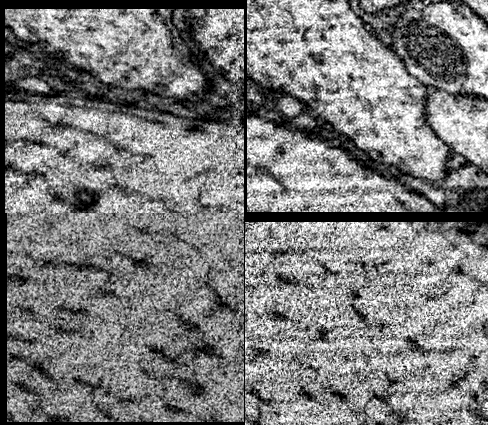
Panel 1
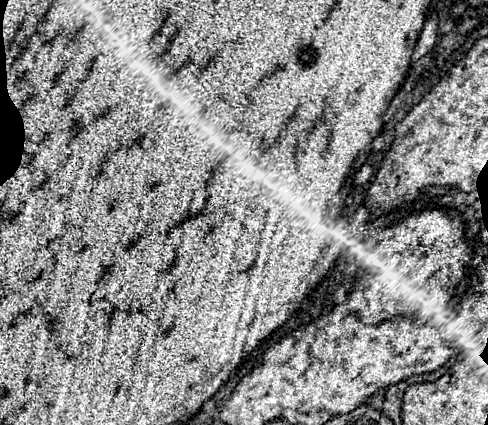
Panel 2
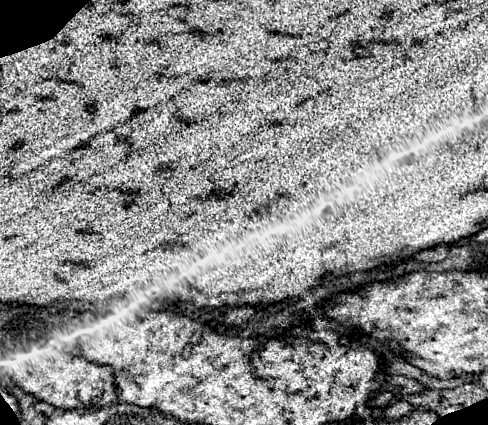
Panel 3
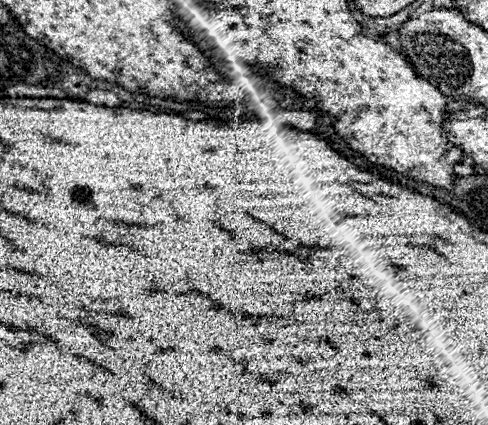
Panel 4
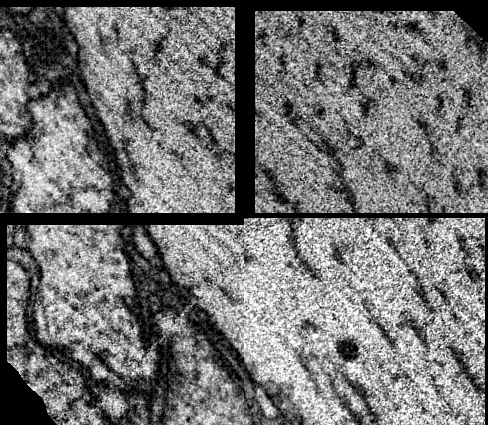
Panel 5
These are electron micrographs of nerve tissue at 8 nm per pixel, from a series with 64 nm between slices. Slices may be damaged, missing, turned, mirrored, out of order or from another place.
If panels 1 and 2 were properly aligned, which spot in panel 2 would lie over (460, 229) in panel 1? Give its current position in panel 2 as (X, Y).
(182, 423)

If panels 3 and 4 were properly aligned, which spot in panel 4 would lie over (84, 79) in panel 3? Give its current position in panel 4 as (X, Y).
(327, 409)

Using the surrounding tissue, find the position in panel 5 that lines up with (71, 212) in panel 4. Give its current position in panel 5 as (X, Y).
(366, 343)

